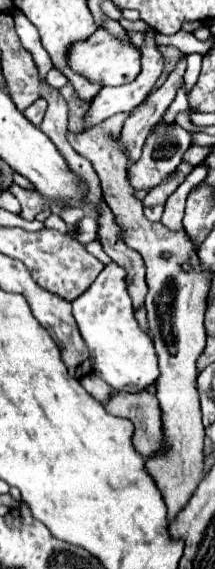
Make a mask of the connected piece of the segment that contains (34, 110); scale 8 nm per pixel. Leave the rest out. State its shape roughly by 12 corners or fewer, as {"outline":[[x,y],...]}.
{"outline":[[38,99],[24,115],[38,127],[42,123],[46,101]]}

